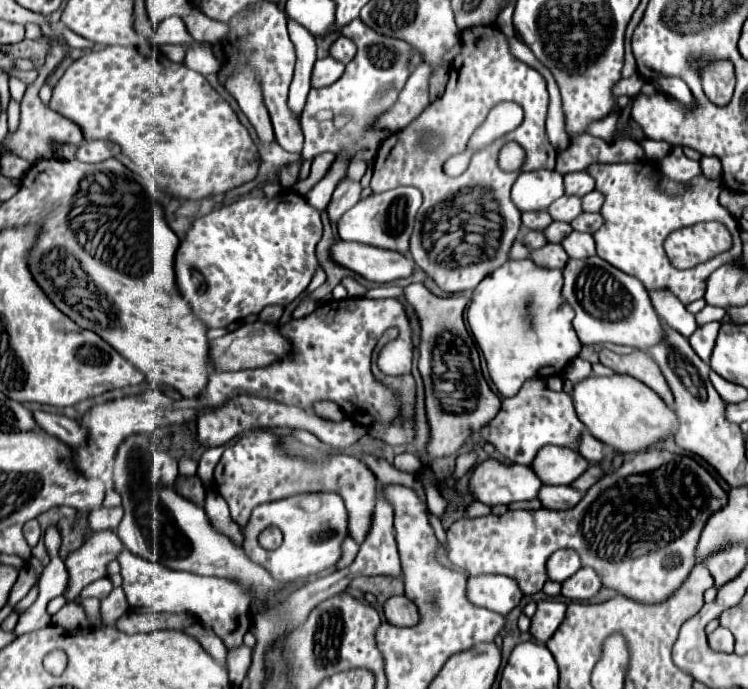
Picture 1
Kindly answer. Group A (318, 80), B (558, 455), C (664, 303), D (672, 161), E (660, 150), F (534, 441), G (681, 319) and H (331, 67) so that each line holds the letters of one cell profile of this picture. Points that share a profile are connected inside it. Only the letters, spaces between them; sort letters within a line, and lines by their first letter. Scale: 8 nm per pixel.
A H
B
C G
D
E
F

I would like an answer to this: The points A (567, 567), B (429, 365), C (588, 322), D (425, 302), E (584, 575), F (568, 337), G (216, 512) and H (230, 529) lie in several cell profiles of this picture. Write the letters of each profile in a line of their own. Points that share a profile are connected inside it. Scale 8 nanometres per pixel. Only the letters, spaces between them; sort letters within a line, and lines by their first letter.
A
B D
C
E
F
G H

